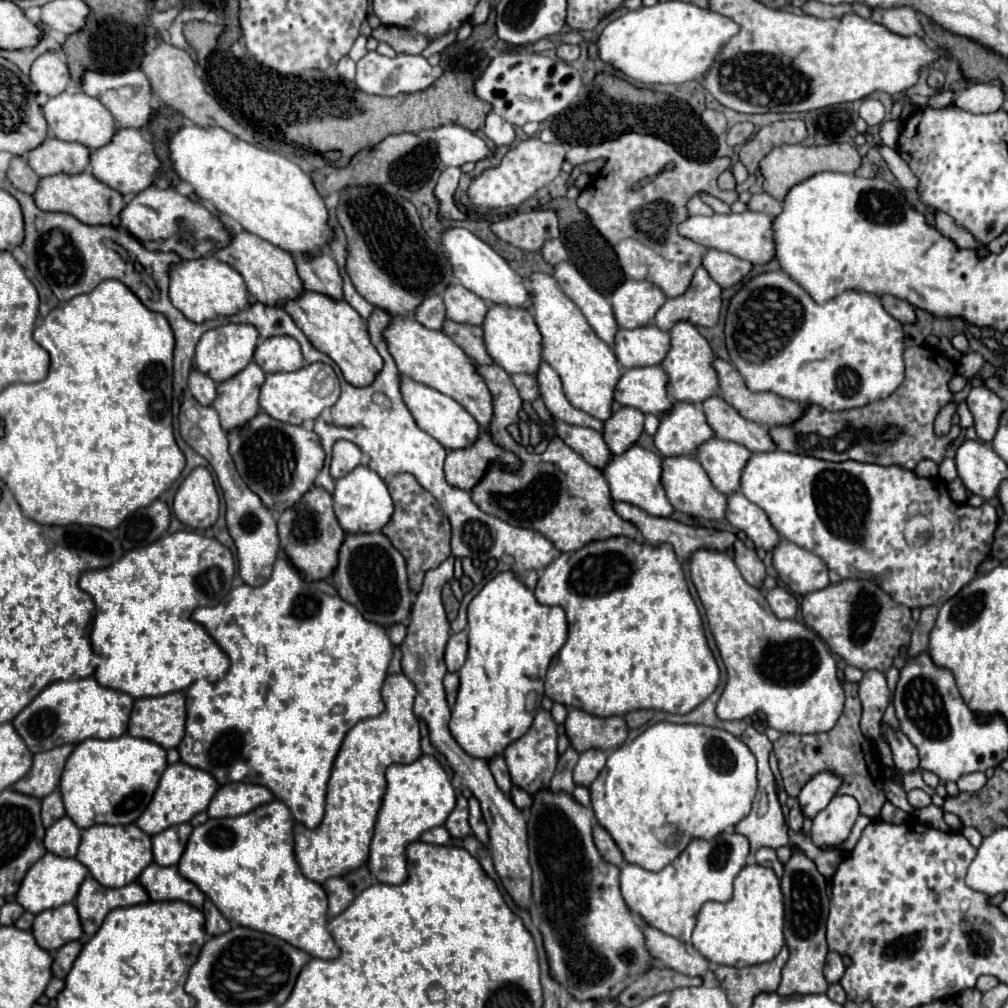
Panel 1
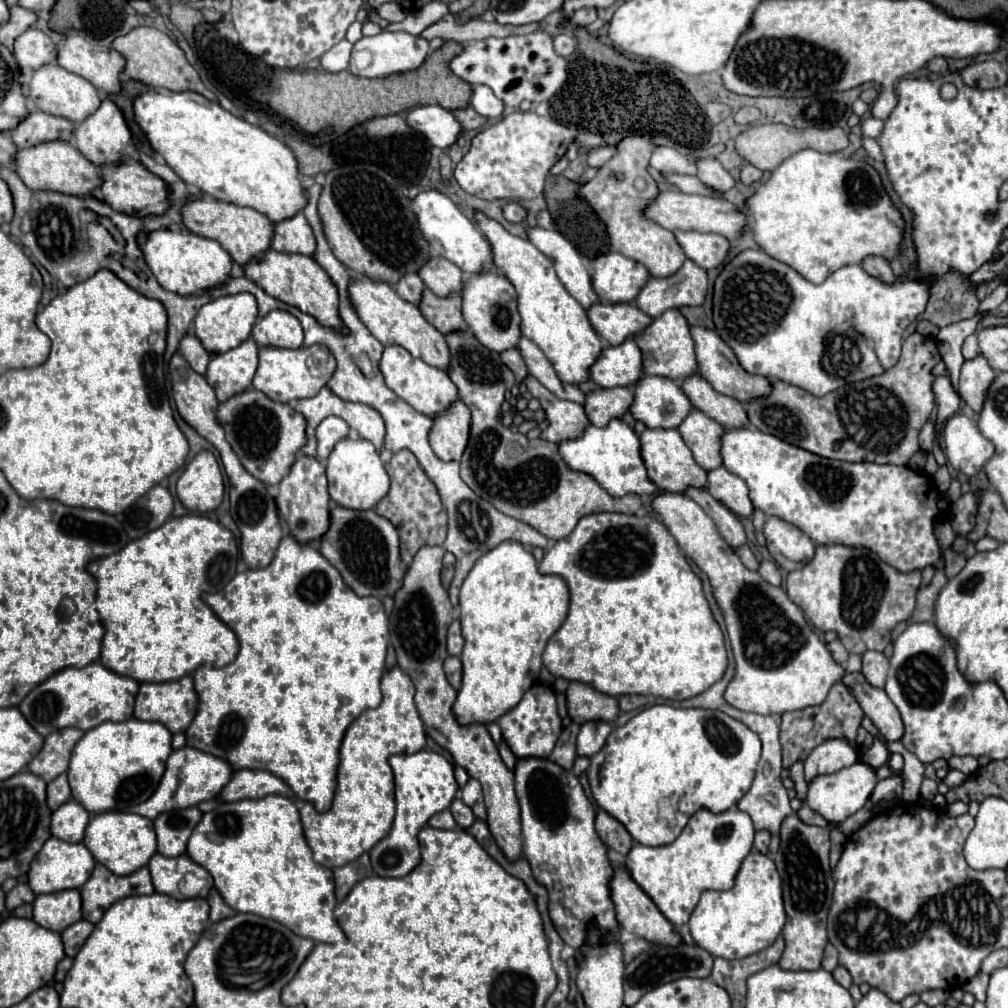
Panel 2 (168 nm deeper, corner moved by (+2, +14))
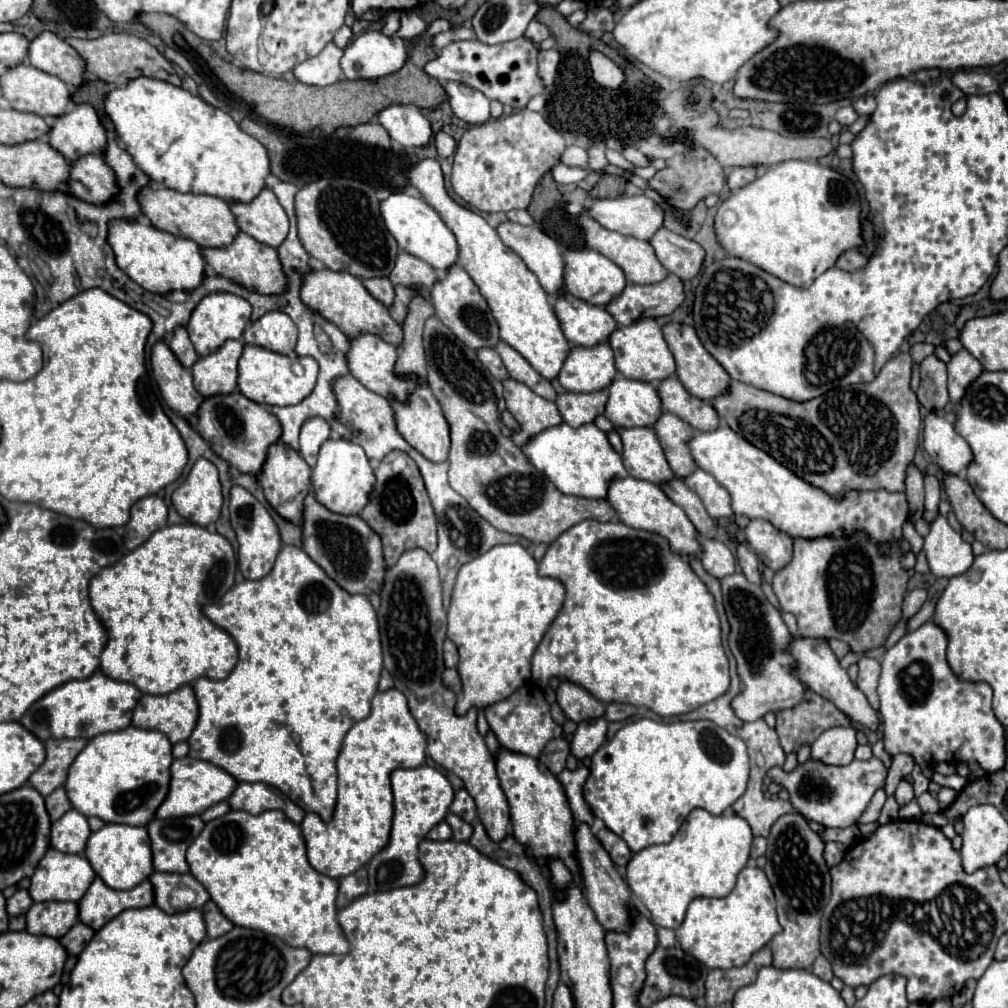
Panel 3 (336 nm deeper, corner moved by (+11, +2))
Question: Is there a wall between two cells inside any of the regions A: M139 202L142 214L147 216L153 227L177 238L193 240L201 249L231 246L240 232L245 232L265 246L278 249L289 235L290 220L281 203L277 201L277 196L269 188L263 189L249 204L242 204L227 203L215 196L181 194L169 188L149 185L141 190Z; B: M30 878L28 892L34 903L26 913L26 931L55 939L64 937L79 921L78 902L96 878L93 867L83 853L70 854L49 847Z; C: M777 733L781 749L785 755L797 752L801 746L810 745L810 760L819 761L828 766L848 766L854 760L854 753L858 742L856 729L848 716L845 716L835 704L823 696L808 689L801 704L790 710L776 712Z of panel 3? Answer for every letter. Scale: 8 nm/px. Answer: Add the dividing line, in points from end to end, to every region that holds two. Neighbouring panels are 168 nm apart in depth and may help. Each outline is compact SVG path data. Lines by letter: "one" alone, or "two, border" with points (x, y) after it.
A: two, border (230, 203), (230, 210), (235, 216), (236, 224), (240, 231)
B: two, border (77, 902), (50, 900), (34, 903)
C: two, border (852, 724), (846, 727), (836, 725), (826, 729), (810, 745)

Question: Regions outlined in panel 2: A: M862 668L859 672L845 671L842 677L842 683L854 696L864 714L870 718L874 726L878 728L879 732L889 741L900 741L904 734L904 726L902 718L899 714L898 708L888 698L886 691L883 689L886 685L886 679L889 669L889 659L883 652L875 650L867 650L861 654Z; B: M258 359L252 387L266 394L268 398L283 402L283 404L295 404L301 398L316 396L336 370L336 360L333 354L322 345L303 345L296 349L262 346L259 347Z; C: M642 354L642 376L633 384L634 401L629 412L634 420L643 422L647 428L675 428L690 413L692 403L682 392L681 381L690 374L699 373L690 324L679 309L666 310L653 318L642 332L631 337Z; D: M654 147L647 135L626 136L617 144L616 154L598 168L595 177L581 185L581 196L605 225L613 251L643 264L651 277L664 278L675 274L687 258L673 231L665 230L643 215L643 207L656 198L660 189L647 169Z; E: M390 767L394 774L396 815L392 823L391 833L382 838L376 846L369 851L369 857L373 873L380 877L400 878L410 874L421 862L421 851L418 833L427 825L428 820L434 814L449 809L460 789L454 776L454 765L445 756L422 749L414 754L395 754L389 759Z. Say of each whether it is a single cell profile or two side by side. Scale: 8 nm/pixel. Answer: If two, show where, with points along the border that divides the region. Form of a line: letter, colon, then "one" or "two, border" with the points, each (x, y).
A: two, border (861, 670), (861, 673), (871, 685), (882, 689)
B: one
C: two, border (643, 373), (670, 377), (679, 382)
D: one
E: one

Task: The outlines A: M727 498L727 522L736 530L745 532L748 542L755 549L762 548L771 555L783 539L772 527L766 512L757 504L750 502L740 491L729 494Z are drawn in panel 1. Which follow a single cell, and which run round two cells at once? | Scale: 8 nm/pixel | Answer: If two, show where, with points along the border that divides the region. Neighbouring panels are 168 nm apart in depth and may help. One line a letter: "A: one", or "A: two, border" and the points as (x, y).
A: one

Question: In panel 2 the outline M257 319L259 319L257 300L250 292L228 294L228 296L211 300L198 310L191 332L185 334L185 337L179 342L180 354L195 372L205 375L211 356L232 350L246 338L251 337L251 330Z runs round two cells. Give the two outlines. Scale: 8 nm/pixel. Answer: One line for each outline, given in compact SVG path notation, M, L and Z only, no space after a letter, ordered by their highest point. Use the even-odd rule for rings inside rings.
M250 292L228 294L228 296L222 296L203 304L194 317L191 331L202 342L206 351L211 356L215 356L215 354L232 350L246 338L251 337L251 330L257 319L259 319L259 308L253 294Z
M192 331L185 334L179 342L179 351L195 372L205 375L211 355Z

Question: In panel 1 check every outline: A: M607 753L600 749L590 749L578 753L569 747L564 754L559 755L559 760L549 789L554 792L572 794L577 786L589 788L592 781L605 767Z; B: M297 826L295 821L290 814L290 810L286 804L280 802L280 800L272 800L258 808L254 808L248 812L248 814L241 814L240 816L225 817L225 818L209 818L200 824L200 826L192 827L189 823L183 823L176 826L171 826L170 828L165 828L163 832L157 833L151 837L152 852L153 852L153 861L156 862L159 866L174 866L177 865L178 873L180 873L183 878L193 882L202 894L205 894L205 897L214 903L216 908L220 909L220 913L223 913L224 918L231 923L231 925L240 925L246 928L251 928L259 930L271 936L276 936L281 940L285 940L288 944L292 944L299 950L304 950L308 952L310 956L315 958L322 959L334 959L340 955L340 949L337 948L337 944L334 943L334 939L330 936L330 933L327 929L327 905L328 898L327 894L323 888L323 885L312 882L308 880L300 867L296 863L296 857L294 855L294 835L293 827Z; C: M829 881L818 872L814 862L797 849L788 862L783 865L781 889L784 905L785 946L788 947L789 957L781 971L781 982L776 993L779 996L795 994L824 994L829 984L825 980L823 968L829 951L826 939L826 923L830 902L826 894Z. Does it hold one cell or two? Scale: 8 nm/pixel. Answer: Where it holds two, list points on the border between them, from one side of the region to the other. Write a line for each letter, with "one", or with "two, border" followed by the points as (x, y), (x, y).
A: two, border (579, 753), (572, 770), (572, 780), (576, 786)
B: two, border (193, 827), (185, 846), (177, 865)
C: one

